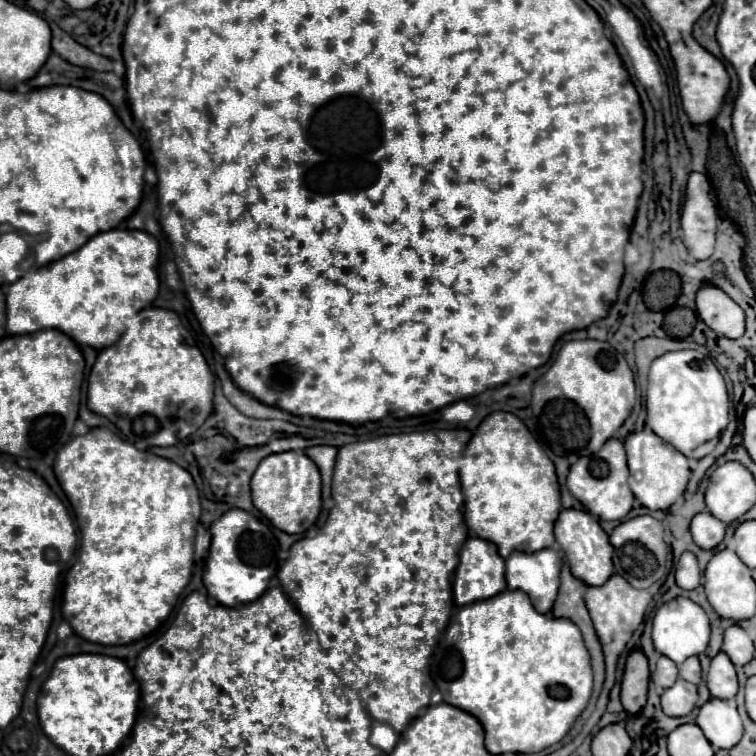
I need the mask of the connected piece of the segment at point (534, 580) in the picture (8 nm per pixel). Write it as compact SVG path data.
M546 548L534 554L512 552L506 558L506 582L510 590L522 590L542 614L550 612L560 586L562 554Z

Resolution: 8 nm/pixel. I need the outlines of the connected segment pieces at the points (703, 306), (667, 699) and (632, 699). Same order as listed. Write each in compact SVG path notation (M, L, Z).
M702 286L696 294L696 310L708 328L724 338L744 334L744 310L716 286Z
M678 678L674 686L664 690L662 694L662 710L668 716L686 716L694 710L696 702L698 702L696 686L690 682L684 682L682 678Z
M640 650L628 656L622 678L622 706L628 714L638 714L648 698L648 660Z

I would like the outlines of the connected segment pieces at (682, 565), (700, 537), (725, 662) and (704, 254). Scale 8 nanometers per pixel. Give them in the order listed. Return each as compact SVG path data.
M684 552L676 564L676 584L684 590L694 590L700 586L700 568L692 552Z
M700 512L692 518L692 526L690 526L692 538L694 542L702 548L702 550L712 550L716 548L722 540L724 540L724 532L726 532L726 524L720 522L718 518L714 518L708 512Z
M718 652L712 658L712 664L710 664L706 682L708 682L710 694L714 698L728 700L728 698L734 698L736 696L736 692L738 692L736 670L734 670L734 664L730 662L730 658L724 652Z
M693 172L686 184L686 206L682 212L684 244L698 260L712 256L716 234L716 206L708 200L712 186L705 174Z

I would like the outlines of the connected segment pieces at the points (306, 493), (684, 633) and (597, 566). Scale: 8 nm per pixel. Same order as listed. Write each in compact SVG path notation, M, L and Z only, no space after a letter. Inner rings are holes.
M280 452L266 456L256 468L250 488L254 506L270 520L272 526L286 534L304 534L320 514L320 472L304 452Z
M676 598L670 604L664 604L658 608L654 616L654 628L652 628L652 640L660 654L668 656L676 664L682 664L690 656L698 656L706 650L710 640L710 620L706 612L688 598Z
M562 510L556 524L554 524L554 536L564 550L570 570L576 578L580 578L588 586L602 586L610 576L612 576L612 554L614 548L608 542L608 534L602 530L600 522L582 510Z

